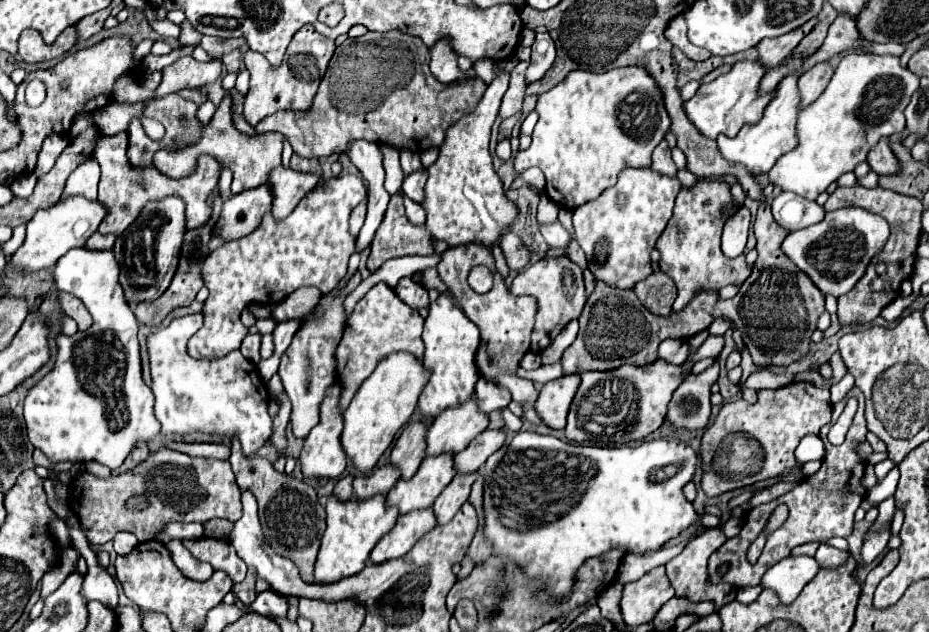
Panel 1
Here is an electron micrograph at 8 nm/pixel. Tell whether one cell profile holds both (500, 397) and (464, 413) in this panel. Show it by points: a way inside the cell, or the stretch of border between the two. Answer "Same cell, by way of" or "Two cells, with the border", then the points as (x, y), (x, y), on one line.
Two cells, with the border (474, 393), (476, 394), (478, 400), (478, 407), (485, 414), (489, 415)

